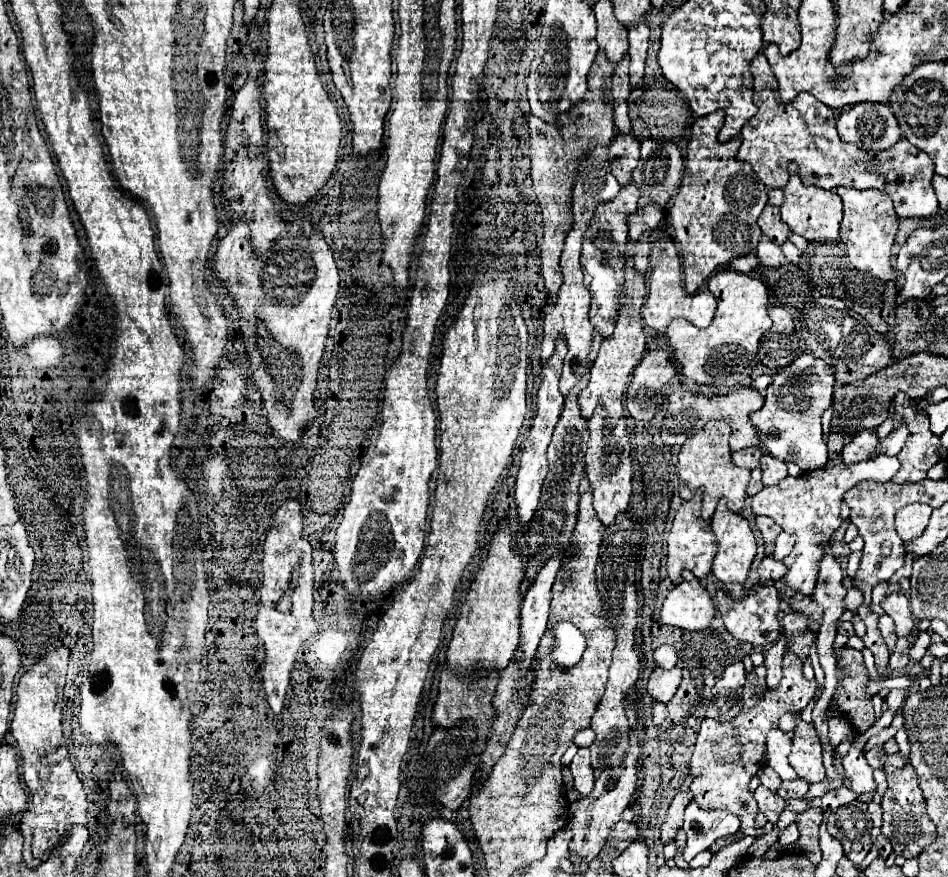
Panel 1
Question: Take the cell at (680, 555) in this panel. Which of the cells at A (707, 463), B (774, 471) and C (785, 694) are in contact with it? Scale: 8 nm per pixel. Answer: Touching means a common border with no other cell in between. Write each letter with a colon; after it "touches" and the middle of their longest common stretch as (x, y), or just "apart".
A: touches (700, 510)
B: apart
C: apart

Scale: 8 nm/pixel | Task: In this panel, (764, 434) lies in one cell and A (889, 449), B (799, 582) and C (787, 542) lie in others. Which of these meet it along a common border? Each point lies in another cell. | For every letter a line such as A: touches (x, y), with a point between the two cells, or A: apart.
A: apart
B: touches (814, 469)
C: apart

